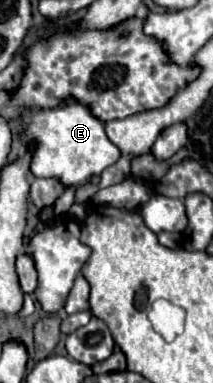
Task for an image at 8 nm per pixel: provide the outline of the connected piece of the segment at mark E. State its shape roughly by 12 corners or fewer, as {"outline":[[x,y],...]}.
{"outline":[[83,104],[39,110],[33,176],[85,186],[119,160]]}

